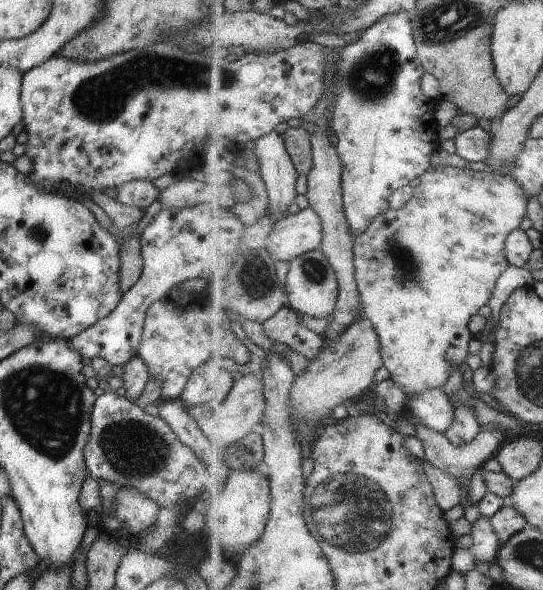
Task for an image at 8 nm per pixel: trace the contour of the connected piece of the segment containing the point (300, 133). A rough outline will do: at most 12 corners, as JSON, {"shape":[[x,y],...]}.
{"shape":[[288,128],[282,136],[296,171],[313,168],[310,133]]}

